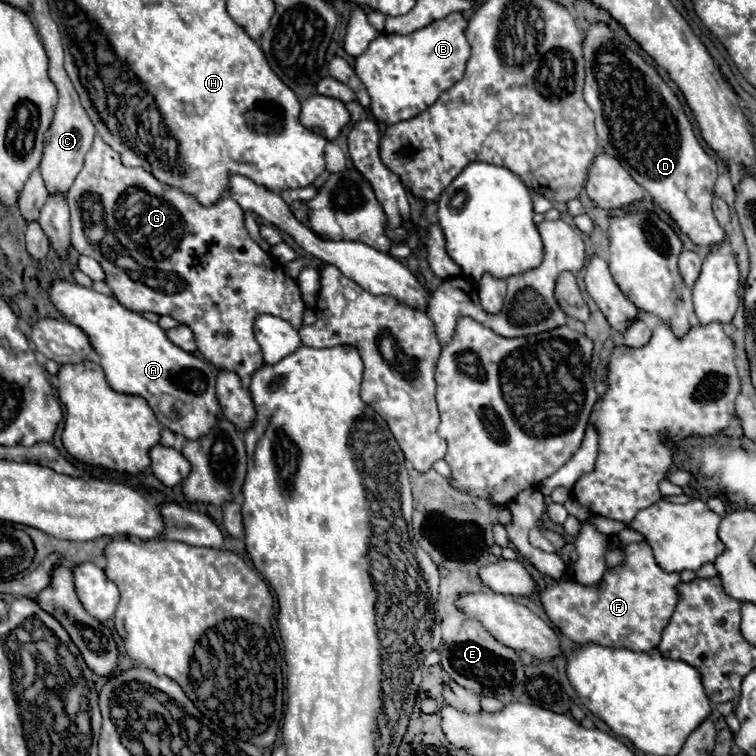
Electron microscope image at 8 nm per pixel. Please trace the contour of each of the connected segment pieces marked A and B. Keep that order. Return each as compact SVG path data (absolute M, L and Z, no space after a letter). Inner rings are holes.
M54 279L48 287L48 295L52 305L72 325L80 327L88 335L104 369L106 381L114 391L142 395L152 407L156 419L186 439L200 439L212 429L220 415L220 405L214 391L216 375L208 361L176 347L158 323L126 309L116 297L102 295L90 287L64 279Z
M454 13L448 19L434 21L432 25L412 35L388 35L376 37L370 47L356 57L356 75L368 89L372 99L370 111L376 121L392 125L406 121L426 111L442 91L450 89L462 79L466 61L470 57L470 45L466 41L466 19L462 13Z

